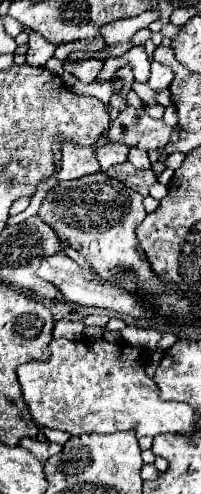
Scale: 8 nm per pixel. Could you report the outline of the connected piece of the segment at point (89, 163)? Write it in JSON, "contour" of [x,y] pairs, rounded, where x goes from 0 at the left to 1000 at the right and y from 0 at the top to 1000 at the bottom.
{"contour":[[[368,289],[308,294],[308,338],[289,350],[289,366],[398,362],[418,354],[488,350],[488,322],[468,298],[388,298]]]}

